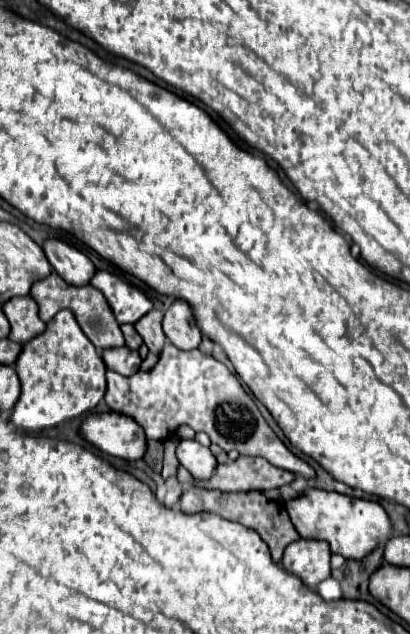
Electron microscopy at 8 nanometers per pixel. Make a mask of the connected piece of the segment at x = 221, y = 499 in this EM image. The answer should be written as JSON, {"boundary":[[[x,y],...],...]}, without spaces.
{"boundary":[[[191,486],[187,490],[183,490],[183,496],[181,496],[181,510],[187,512],[187,514],[193,514],[193,512],[215,512],[227,520],[233,520],[233,522],[239,522],[247,528],[253,528],[255,532],[259,532],[259,536],[267,542],[269,550],[271,550],[271,558],[279,564],[281,558],[283,558],[283,550],[295,542],[299,538],[297,530],[293,528],[289,516],[287,516],[287,510],[281,502],[273,502],[273,500],[267,500],[261,492],[257,490],[251,490],[251,492],[221,492],[221,490],[207,490],[207,488],[197,488],[197,486]]]}

